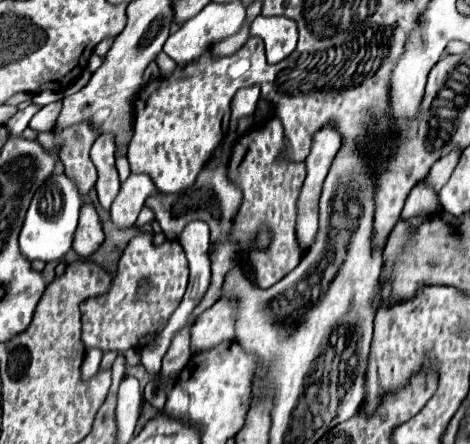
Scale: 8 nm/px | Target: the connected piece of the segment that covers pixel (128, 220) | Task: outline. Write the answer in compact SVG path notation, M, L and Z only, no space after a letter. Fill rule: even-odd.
M131 174L117 194L117 198L111 204L111 220L119 228L131 228L135 226L139 212L143 208L143 200L149 198L149 194L160 194L151 180L143 174Z

